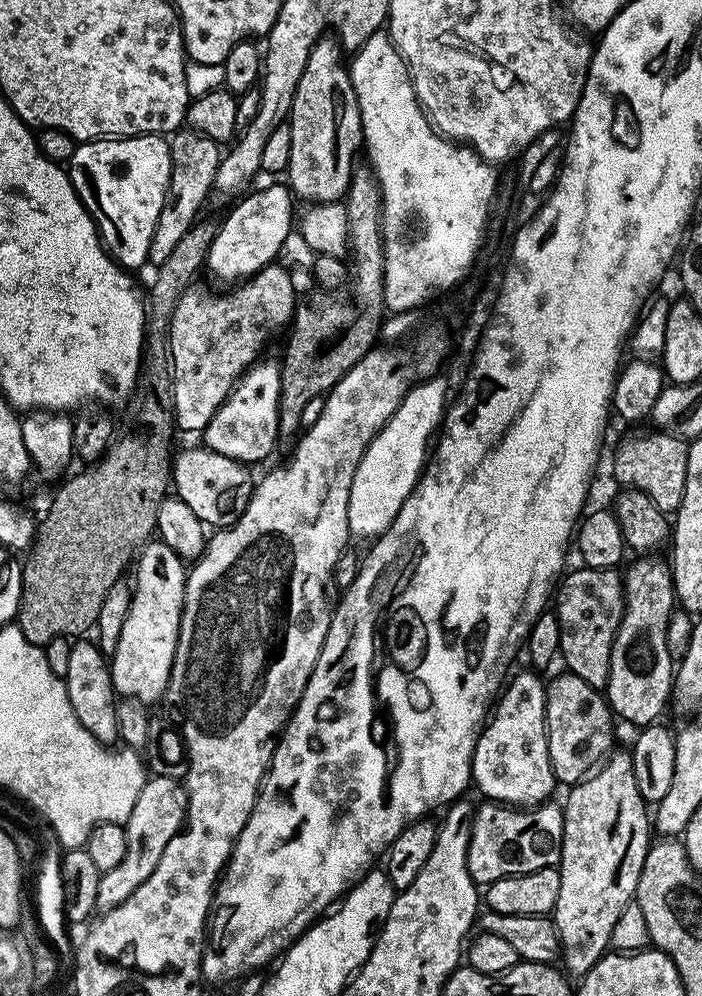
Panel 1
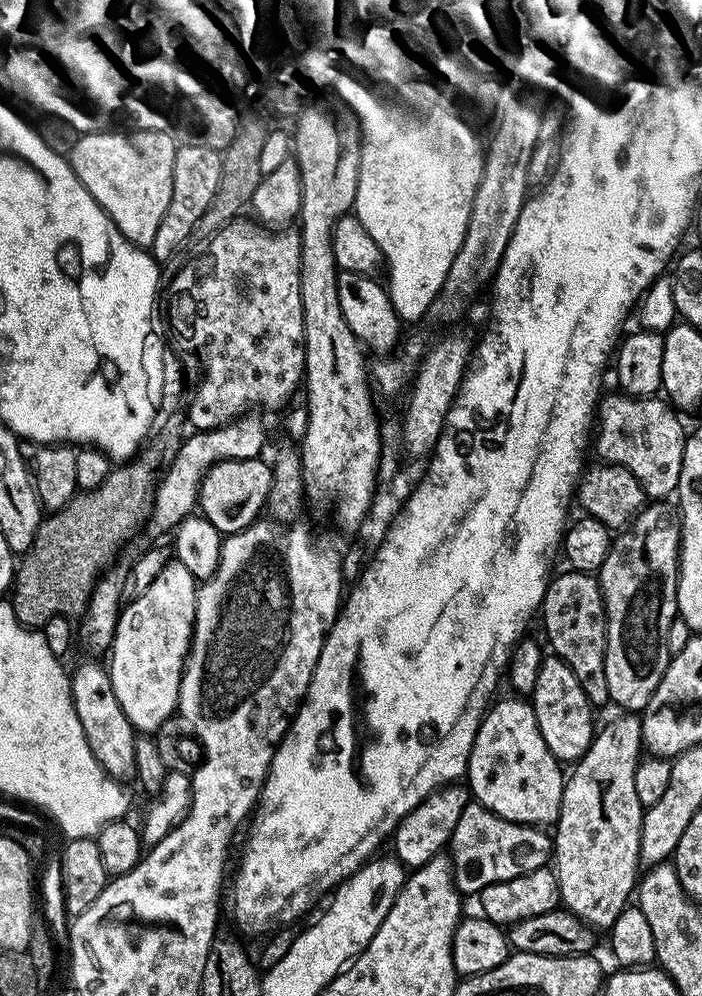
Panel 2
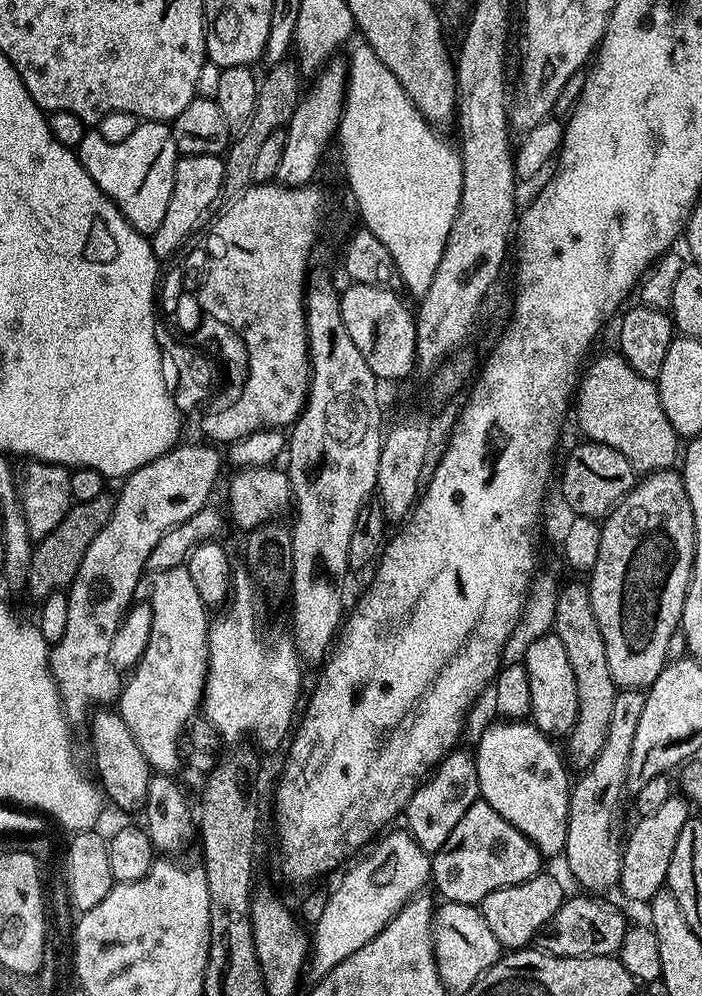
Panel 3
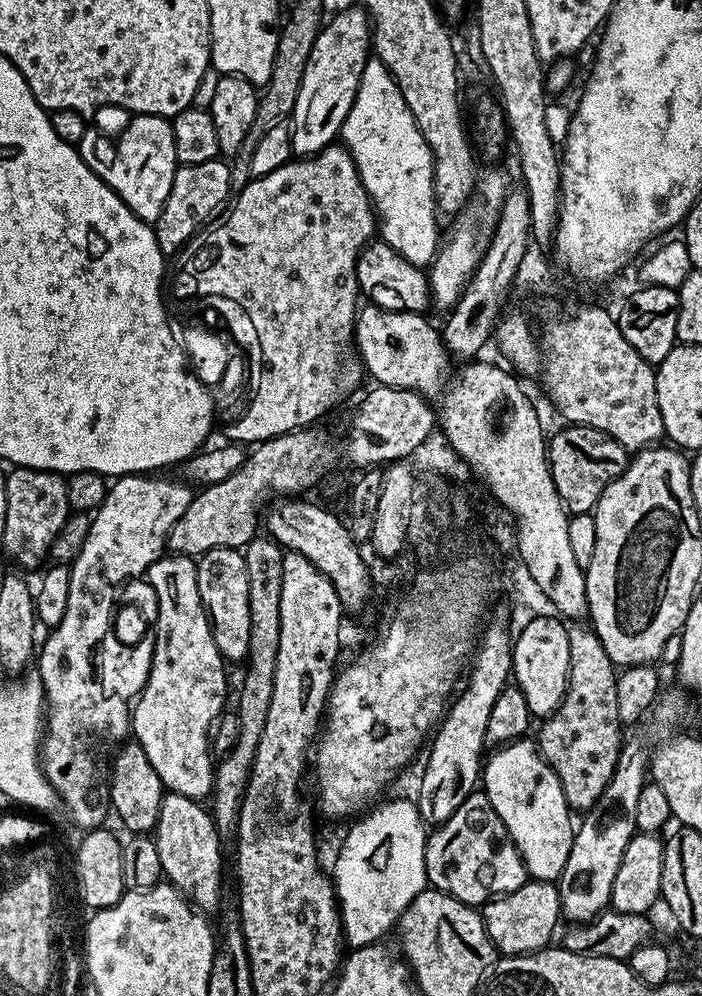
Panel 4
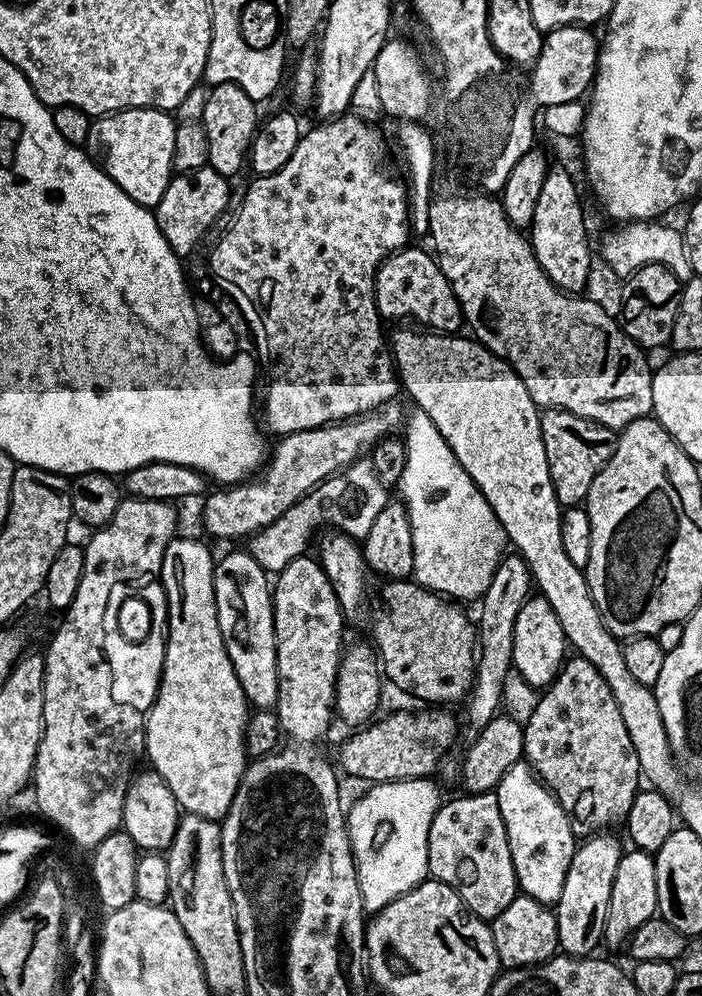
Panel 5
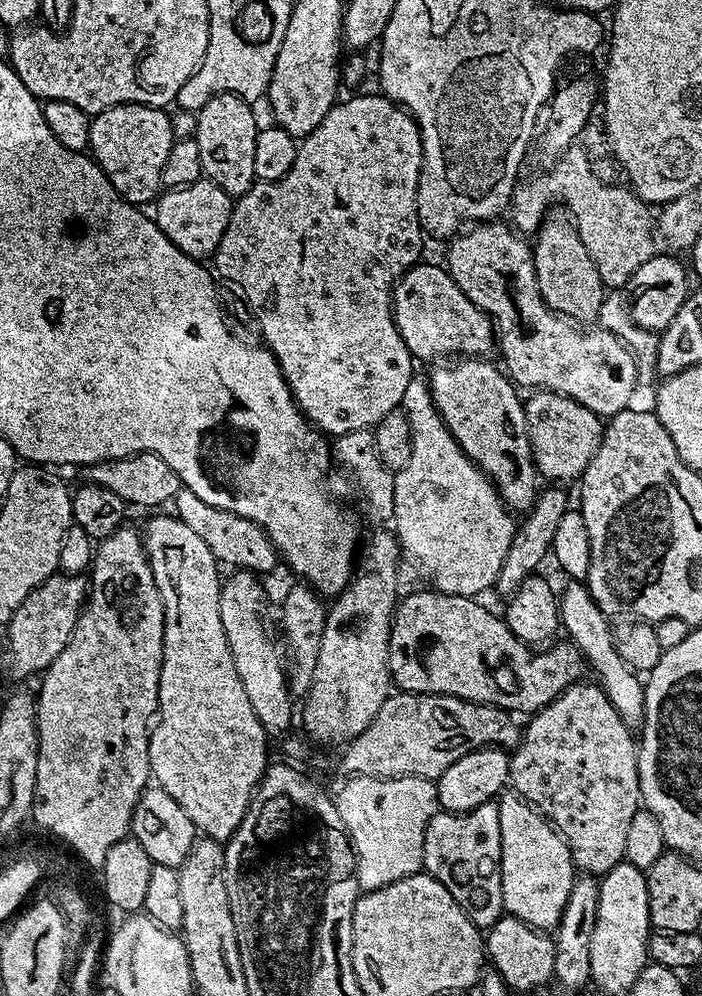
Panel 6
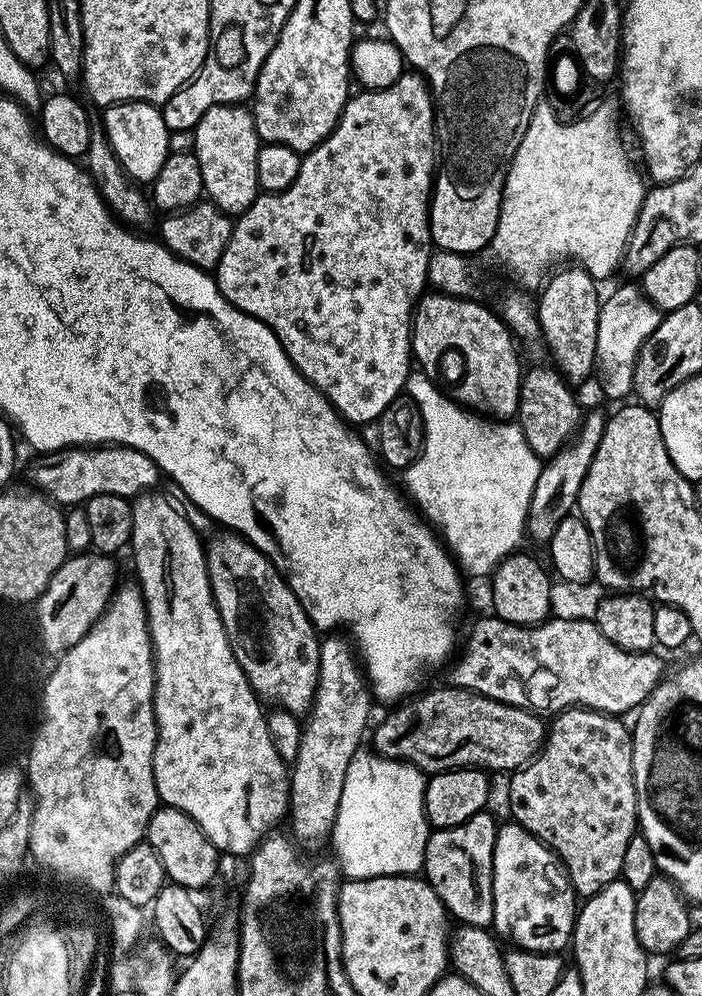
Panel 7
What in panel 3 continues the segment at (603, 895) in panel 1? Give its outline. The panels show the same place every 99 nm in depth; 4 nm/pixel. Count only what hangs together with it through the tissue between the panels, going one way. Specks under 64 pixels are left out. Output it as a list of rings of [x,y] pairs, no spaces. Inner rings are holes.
[[[621,688],[614,698],[614,710],[610,714],[610,726],[606,730],[606,742],[602,742],[602,750],[598,750],[598,758],[589,768],[579,773],[580,781],[571,785],[568,794],[568,829],[562,860],[568,863],[568,872],[581,884],[588,894],[604,894],[608,887],[615,885],[620,879],[620,858],[622,855],[622,832],[616,825],[616,815],[620,812],[620,795],[625,795],[628,781],[630,750],[634,746],[634,733],[638,730],[638,722],[642,718],[642,709],[646,706],[646,695],[638,688]]]

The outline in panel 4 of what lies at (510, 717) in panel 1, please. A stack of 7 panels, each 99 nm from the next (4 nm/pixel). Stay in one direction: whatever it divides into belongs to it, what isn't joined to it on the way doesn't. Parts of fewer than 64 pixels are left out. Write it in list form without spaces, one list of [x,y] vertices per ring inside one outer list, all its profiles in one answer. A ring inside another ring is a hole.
[[[521,738],[519,740],[513,740],[512,743],[506,744],[495,749],[496,752],[492,757],[489,755],[487,759],[483,761],[482,764],[482,791],[485,796],[487,796],[490,806],[494,806],[494,810],[498,814],[498,818],[502,818],[502,822],[506,826],[506,830],[510,834],[510,838],[514,842],[514,846],[520,851],[520,857],[522,862],[526,866],[529,877],[534,880],[546,880],[549,882],[559,881],[562,870],[566,866],[566,858],[570,858],[570,846],[572,845],[572,838],[574,835],[574,820],[572,824],[573,813],[568,807],[566,802],[566,794],[562,790],[562,782],[558,778],[558,774],[554,774],[554,770],[547,762],[544,760],[543,756],[540,754],[540,749],[535,743],[531,744],[531,739]]]

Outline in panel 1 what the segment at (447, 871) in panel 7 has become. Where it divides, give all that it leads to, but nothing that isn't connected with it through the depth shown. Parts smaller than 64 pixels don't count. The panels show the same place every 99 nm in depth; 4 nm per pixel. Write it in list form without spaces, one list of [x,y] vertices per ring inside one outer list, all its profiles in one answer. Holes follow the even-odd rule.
[[[484,802],[472,814],[472,833],[468,847],[468,869],[477,886],[487,886],[507,876],[530,874],[534,870],[554,868],[559,865],[564,833],[564,809],[559,803],[545,802],[535,806],[509,806]]]

